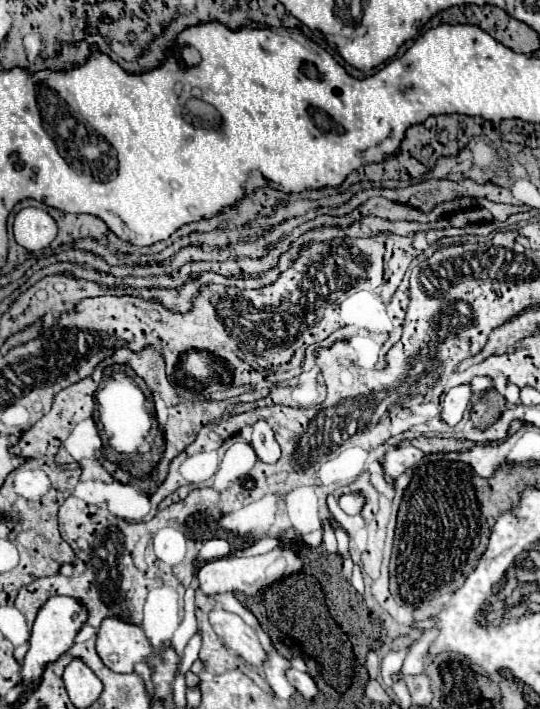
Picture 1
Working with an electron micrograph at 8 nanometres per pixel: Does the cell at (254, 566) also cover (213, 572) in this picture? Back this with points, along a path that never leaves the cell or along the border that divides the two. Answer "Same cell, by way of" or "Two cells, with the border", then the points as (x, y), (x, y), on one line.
Same cell, by way of (233, 576)

